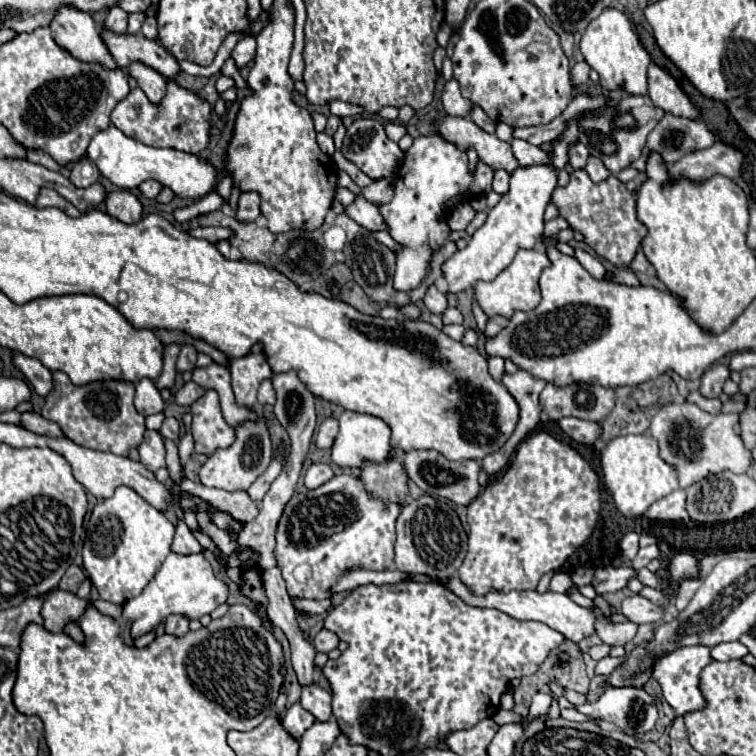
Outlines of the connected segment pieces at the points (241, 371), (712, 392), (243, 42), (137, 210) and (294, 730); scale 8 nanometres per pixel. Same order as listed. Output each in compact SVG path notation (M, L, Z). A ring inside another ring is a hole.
M256 342L246 356L234 358L230 364L230 372L232 372L232 388L234 388L238 404L254 406L256 390L260 382L270 378L272 374L266 354L264 354L264 346Z
M714 364L710 366L704 376L702 376L702 384L700 384L700 392L708 398L716 398L722 394L722 384L726 382L726 378L730 376L730 366L728 364Z
M252 36L240 38L236 44L236 52L232 52L232 58L236 60L238 68L244 68L248 62L252 62L256 56L256 40Z
M114 190L114 192L110 192L106 196L106 208L108 208L110 216L114 216L120 222L126 222L126 224L134 224L142 216L140 200L132 192L128 192L128 190Z
M300 702L292 704L292 706L288 708L284 720L282 720L284 728L286 728L292 736L296 736L296 738L300 738L302 732L312 726L312 722L314 722L314 716L312 716L308 710L304 710L304 708L300 706Z

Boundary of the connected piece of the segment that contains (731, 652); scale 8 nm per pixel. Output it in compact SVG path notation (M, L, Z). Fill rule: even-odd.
M726 642L726 644L718 644L710 650L712 660L718 662L726 662L726 660L734 660L734 658L742 658L748 654L748 648L742 646L740 642Z

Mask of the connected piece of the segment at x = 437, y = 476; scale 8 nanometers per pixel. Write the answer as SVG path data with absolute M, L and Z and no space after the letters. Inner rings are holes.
M412 450L412 452L404 452L404 470L408 478L432 498L440 496L456 504L470 504L480 494L478 492L480 490L480 484L478 484L480 464L476 460L450 462L446 456L440 456L440 452L436 450Z

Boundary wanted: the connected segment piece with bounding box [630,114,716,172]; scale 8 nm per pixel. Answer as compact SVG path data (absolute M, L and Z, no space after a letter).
M666 114L656 124L656 128L648 134L648 142L644 146L642 158L632 162L630 168L636 168L642 172L650 150L660 152L664 162L672 164L688 152L694 152L700 148L710 148L714 142L716 142L716 136L706 128L704 120L688 120L688 118L678 118L678 116Z

